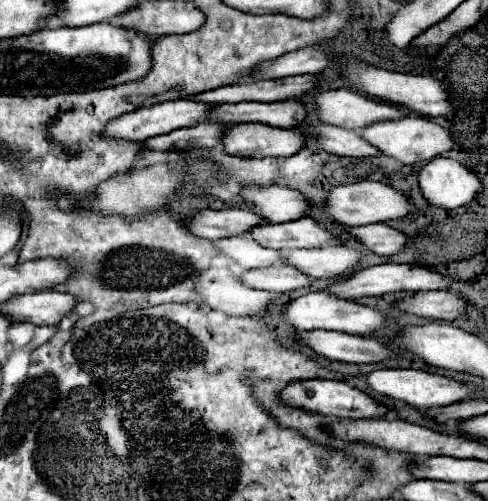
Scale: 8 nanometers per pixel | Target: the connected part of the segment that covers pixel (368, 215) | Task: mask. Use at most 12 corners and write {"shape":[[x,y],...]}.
{"shape":[[386,183],[334,187],[326,213],[358,227],[412,217],[410,197]]}

